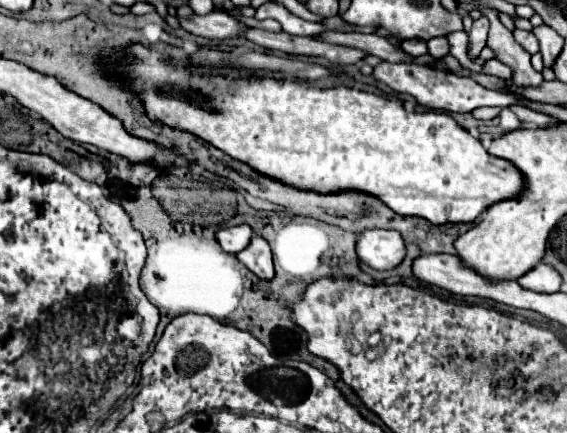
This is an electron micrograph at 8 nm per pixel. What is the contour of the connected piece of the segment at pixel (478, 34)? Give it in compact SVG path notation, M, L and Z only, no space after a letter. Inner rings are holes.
M486 16L474 20L474 24L468 32L468 56L470 56L470 60L476 60L482 52L482 48L486 46L488 26L490 26L490 22L486 22Z

